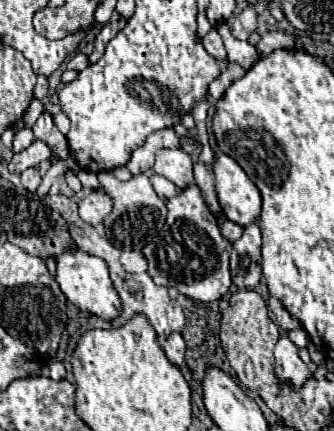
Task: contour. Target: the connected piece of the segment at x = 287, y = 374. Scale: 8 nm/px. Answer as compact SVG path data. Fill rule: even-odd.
M282 336L274 348L274 372L278 380L288 380L292 386L304 386L310 370L300 360L298 348L288 340L288 336Z

